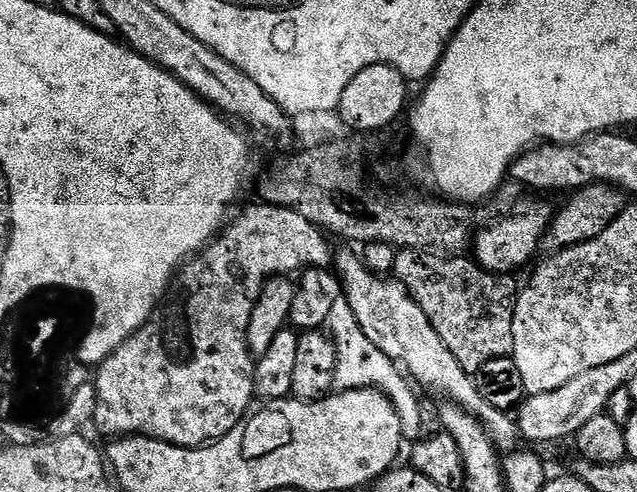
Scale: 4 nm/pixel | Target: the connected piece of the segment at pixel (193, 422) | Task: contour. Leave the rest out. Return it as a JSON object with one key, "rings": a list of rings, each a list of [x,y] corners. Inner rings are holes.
{"rings":[[[255,204],[249,209],[242,210],[236,218],[233,216],[199,253],[191,259],[185,260],[178,276],[171,282],[166,296],[157,304],[154,312],[148,317],[147,323],[134,335],[127,337],[95,370],[94,384],[98,395],[98,407],[96,408],[94,425],[95,428],[100,428],[108,436],[108,439],[119,439],[125,435],[139,435],[141,437],[153,437],[156,441],[165,441],[183,449],[199,449],[202,445],[210,445],[213,441],[225,437],[234,426],[241,424],[249,416],[250,410],[253,408],[252,401],[254,402],[256,379],[254,376],[254,358],[252,352],[248,350],[248,328],[250,327],[250,315],[256,306],[260,288],[270,277],[296,275],[315,266],[319,262],[316,261],[319,257],[327,255],[329,241],[329,238],[317,225],[310,223],[296,210],[283,209],[280,205]]]}

